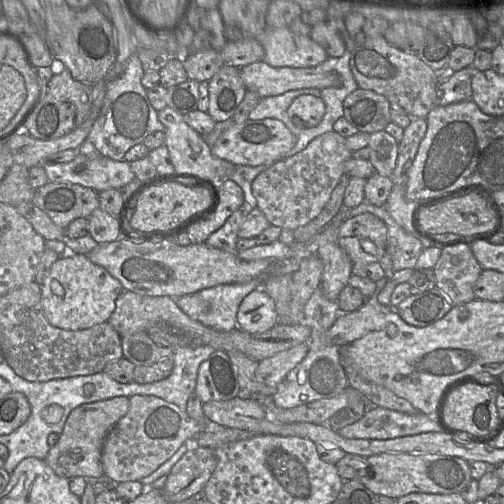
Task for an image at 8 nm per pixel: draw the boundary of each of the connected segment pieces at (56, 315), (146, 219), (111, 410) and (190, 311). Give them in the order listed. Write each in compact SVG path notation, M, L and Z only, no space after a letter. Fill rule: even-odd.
M84 254L60 256L51 266L40 288L47 321L56 328L71 331L108 322L115 310L117 298L124 291L119 280Z
M174 182L147 189L135 204L131 225L139 230L175 228L216 204L217 198L204 188L188 188Z
M118 396L97 402L82 404L73 409L65 422L56 444L50 447L45 458L47 465L60 477L98 478L104 475L101 463L103 441L114 425L129 409L129 398Z
M263 281L220 284L173 299L192 320L219 331L230 331L238 328L237 312L242 300L253 290L262 288Z

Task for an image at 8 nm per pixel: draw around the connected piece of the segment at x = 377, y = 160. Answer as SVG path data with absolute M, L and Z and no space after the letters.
M385 130L369 134L369 161L374 173L390 177L396 167L399 142Z

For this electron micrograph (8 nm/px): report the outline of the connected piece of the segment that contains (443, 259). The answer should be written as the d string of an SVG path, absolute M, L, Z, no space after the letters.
M471 245L444 248L433 267L436 288L444 292L454 305L467 303L475 299L474 286L483 270Z

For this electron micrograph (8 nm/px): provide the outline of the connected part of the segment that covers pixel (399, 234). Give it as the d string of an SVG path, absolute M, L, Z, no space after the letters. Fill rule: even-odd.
M362 202L350 209L343 207L343 213L344 218L371 213L386 224L388 228L386 253L379 262L386 271L387 279L390 279L390 275L398 270L415 269L417 259L424 249L418 237L426 239L416 227L413 227L413 229L417 237L409 234L398 225L383 206L374 206L367 202Z

